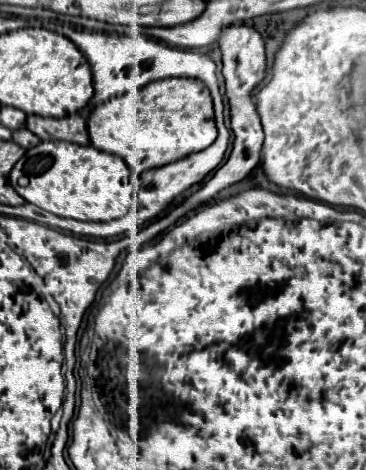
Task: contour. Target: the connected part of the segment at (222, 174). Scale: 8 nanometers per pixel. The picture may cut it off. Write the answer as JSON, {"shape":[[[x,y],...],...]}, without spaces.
{"shape":[[[234,24],[234,26],[228,26],[222,32],[222,36],[220,36],[220,50],[222,50],[222,62],[224,62],[222,74],[226,78],[226,98],[228,98],[228,104],[230,104],[230,128],[234,132],[234,146],[232,146],[232,152],[230,152],[226,164],[222,168],[218,168],[216,174],[198,192],[188,196],[182,204],[178,204],[172,210],[172,224],[178,218],[182,218],[184,214],[188,214],[190,210],[198,208],[200,204],[212,200],[222,188],[226,188],[226,186],[246,178],[250,174],[250,170],[260,160],[264,132],[262,132],[262,126],[260,126],[260,116],[256,114],[256,102],[252,98],[252,92],[266,78],[264,40],[262,40],[262,36],[256,30],[252,30],[252,28],[244,26],[244,24]]]}

